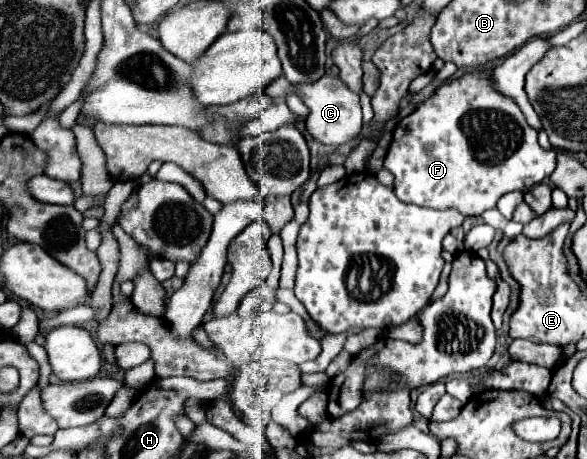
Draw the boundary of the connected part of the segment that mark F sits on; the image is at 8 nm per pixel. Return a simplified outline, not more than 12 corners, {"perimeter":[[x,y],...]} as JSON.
{"perimeter":[[491,66],[399,120],[399,200],[475,217],[551,176],[557,152]]}

